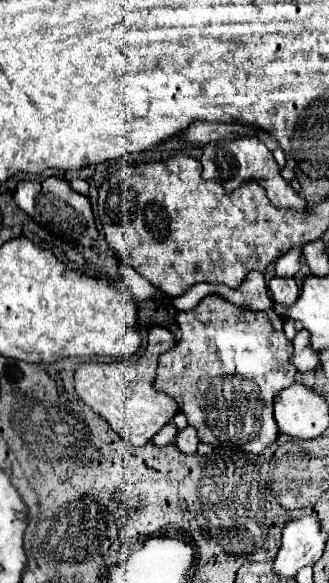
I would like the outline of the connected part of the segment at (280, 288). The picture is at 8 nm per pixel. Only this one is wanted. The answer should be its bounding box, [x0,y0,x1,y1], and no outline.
[269,276,299,306]

